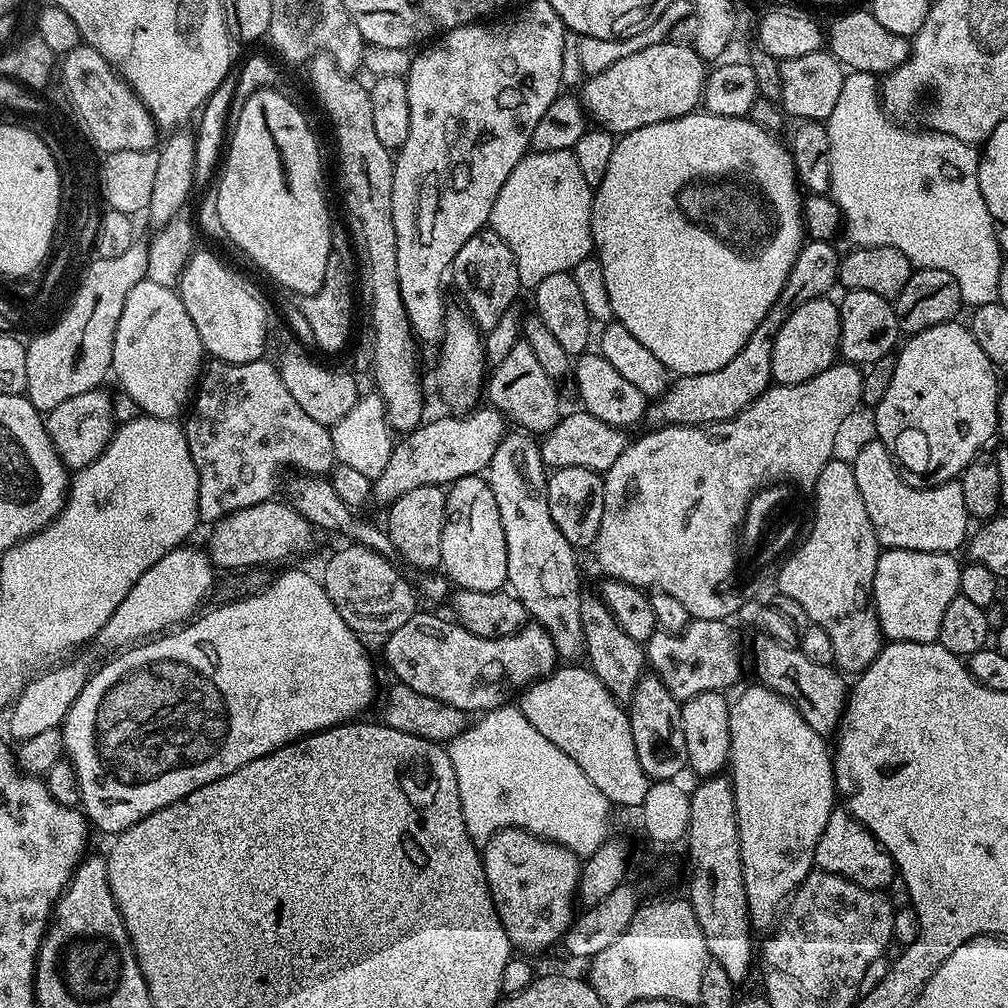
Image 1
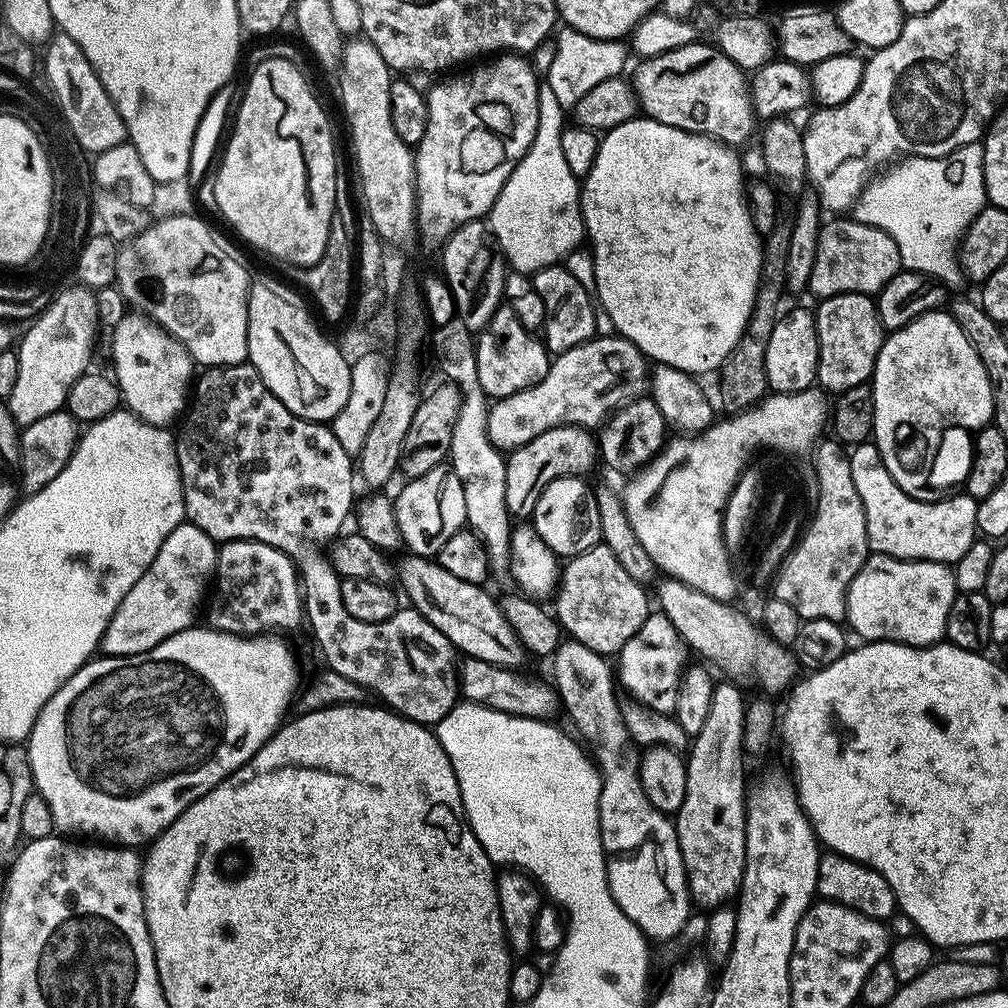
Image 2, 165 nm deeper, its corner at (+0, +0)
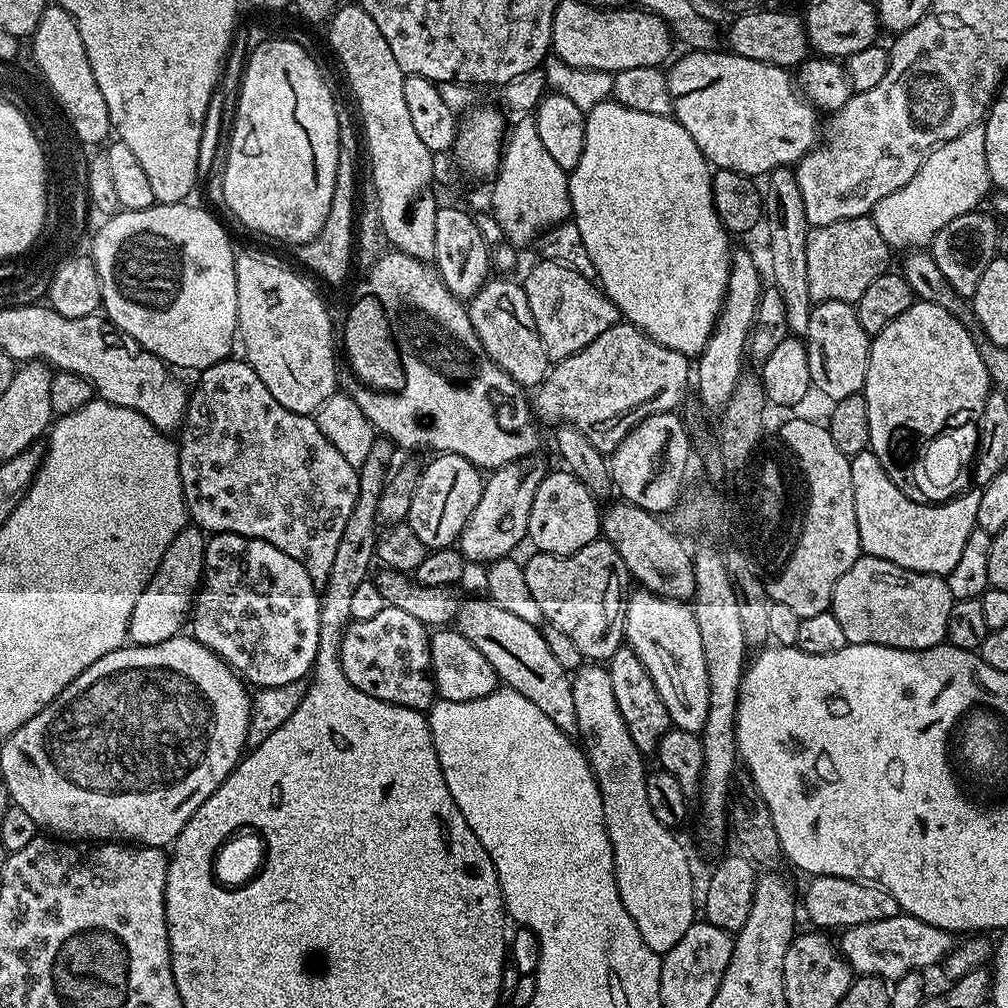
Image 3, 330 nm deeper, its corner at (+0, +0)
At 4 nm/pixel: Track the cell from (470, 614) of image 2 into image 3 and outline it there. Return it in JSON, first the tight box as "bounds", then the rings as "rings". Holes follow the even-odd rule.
{"bounds":[454,598,579,737],"rings":[[[481,598],[465,599],[461,603],[454,627],[466,638],[470,638],[470,642],[474,642],[482,654],[486,654],[486,662],[494,666],[497,677],[516,691],[517,696],[526,698],[528,703],[533,704],[536,711],[544,715],[544,719],[551,720],[552,727],[571,737],[579,733],[578,714],[574,712],[572,676],[564,669],[562,662],[554,658],[550,646],[546,646],[543,631],[537,625],[522,622],[522,618],[502,610],[502,606]]]}

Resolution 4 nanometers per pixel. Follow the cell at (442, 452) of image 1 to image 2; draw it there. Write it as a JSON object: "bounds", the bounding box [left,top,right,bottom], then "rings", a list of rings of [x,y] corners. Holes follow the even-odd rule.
{"bounds":[488,334,650,450],"rings":[[[615,334],[596,336],[585,344],[559,353],[549,363],[546,378],[518,394],[501,396],[488,410],[488,437],[493,446],[511,450],[526,446],[538,434],[558,426],[577,424],[596,430],[617,408],[649,391],[650,361],[630,341]]]}

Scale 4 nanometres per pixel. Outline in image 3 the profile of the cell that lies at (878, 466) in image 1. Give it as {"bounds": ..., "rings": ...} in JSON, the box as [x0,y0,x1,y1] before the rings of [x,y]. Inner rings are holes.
{"bounds":[850,450,982,577],"rings":[[[870,450],[851,457],[850,478],[854,481],[854,514],[858,514],[858,538],[863,555],[894,562],[894,566],[902,566],[906,570],[928,572],[931,576],[947,577],[948,572],[958,566],[958,558],[966,547],[966,538],[970,538],[977,527],[978,501],[982,499],[979,490],[965,490],[943,504],[919,504],[888,477],[886,470],[882,470],[882,462],[878,462]]]}

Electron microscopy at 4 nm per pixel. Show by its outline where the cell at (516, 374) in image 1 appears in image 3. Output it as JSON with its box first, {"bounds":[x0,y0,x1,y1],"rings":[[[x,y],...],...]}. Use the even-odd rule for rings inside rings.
{"bounds":[467,278,550,390],"rings":[[[489,278],[478,294],[467,301],[470,322],[478,334],[478,342],[490,354],[490,358],[525,390],[535,389],[547,378],[550,361],[542,346],[538,326],[534,326],[534,314],[530,314],[530,302],[526,302],[523,283],[512,278]]]}

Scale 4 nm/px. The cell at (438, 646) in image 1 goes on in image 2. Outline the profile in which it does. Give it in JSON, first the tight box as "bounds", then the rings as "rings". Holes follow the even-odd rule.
{"bounds":[175,362,462,726],"rings":[[[247,362],[243,364],[225,364],[222,368],[209,367],[201,372],[194,384],[194,395],[191,397],[190,407],[182,420],[184,425],[180,428],[180,436],[178,432],[175,437],[178,470],[182,478],[182,490],[184,491],[184,515],[187,523],[205,531],[215,542],[261,540],[263,544],[269,544],[286,553],[293,564],[296,565],[302,585],[302,612],[306,617],[306,624],[308,620],[309,626],[312,627],[312,636],[316,639],[316,644],[320,647],[320,652],[324,655],[325,662],[328,663],[325,665],[331,671],[342,674],[342,678],[350,678],[352,682],[358,682],[371,693],[372,691],[377,692],[378,695],[384,698],[383,703],[387,707],[394,712],[400,713],[407,720],[413,720],[425,726],[436,726],[439,725],[441,720],[447,720],[448,715],[454,711],[462,696],[460,691],[460,673],[458,671],[458,653],[450,642],[450,638],[446,638],[446,634],[442,634],[442,630],[438,630],[438,626],[430,626],[430,622],[426,622],[426,618],[422,618],[422,614],[418,614],[416,609],[411,606],[401,607],[393,616],[386,618],[382,622],[362,622],[358,618],[354,618],[354,614],[350,614],[350,610],[346,610],[346,606],[342,606],[342,590],[340,589],[342,578],[336,572],[336,567],[332,565],[325,549],[323,552],[318,545],[312,544],[311,538],[308,537],[339,537],[342,532],[340,527],[347,520],[349,523],[350,513],[354,508],[354,497],[357,495],[356,488],[352,485],[352,472],[354,476],[353,457],[348,456],[346,450],[342,450],[342,446],[338,443],[338,438],[334,438],[331,427],[327,423],[304,420],[290,410],[286,410],[286,406],[282,406],[282,402],[278,402],[278,398],[274,398],[272,391],[264,385],[258,370],[254,370],[252,364]]]}

